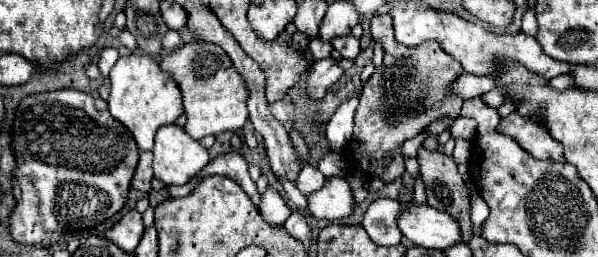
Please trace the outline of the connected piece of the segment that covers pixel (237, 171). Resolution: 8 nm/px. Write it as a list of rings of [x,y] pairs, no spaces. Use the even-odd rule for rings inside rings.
[[[227,152],[227,154],[223,154],[223,156],[217,156],[217,158],[211,160],[211,162],[203,168],[203,172],[201,172],[201,176],[215,176],[215,174],[227,176],[227,178],[235,180],[235,182],[245,190],[245,194],[251,198],[251,202],[259,208],[261,196],[259,196],[259,192],[257,192],[255,182],[249,178],[247,162],[241,158],[241,154],[237,154],[237,152]]]

